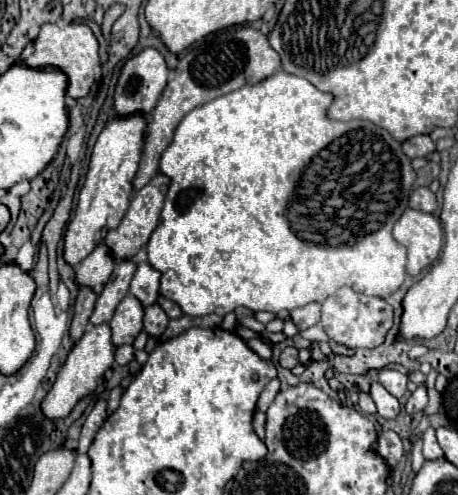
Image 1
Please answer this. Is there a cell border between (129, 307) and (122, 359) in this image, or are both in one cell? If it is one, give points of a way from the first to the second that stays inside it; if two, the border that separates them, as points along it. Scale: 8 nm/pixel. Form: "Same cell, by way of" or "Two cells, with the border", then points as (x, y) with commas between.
Two cells, with the border (116, 348), (128, 344), (132, 345)

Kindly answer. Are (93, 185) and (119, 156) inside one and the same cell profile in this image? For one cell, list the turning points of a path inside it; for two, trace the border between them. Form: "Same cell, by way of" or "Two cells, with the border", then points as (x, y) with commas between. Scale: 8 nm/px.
Same cell, by way of (98, 163)

